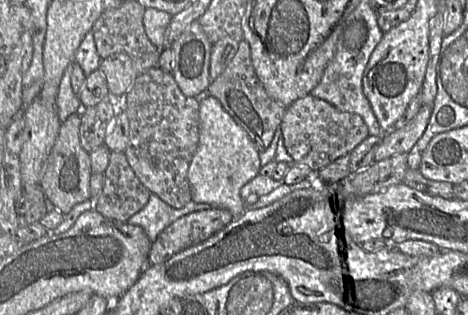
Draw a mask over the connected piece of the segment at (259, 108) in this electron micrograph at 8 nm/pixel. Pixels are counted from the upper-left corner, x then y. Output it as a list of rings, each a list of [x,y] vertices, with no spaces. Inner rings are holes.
[[[245,40],[240,41],[238,51],[224,72],[211,81],[207,88],[210,96],[217,98],[235,122],[242,127],[262,153],[271,144],[276,130],[282,123],[287,107],[272,99],[259,80],[252,64],[251,49]]]

